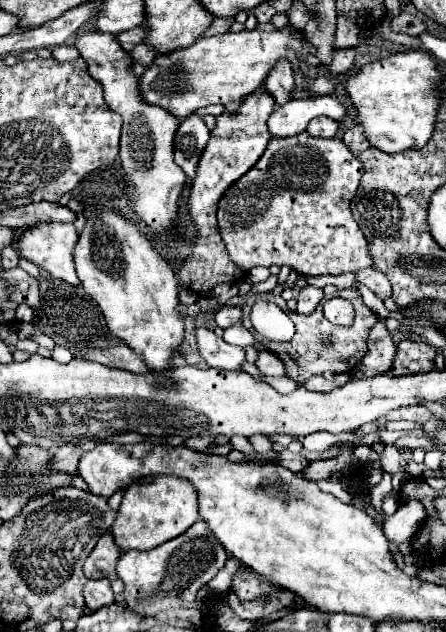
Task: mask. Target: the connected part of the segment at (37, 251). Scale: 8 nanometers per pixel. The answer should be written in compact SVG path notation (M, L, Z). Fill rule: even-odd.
M40 224L26 230L18 238L18 252L22 258L44 268L52 276L68 282L80 284L74 268L72 250L78 242L78 232L74 224Z

